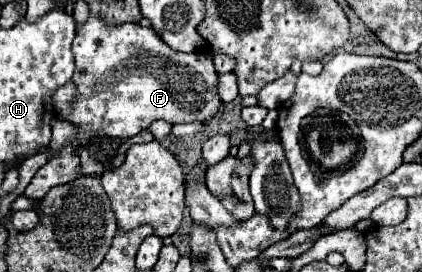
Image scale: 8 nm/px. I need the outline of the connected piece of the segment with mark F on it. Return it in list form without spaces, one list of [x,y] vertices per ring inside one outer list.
[[[89,16],[85,26],[75,34],[73,40],[75,54],[75,74],[73,84],[77,86],[73,98],[73,110],[67,120],[77,126],[77,140],[83,148],[89,146],[91,138],[107,136],[107,138],[133,138],[141,130],[145,130],[155,120],[165,120],[169,124],[189,124],[189,122],[209,122],[215,118],[221,106],[221,98],[217,94],[217,78],[213,66],[211,52],[195,52],[183,54],[171,50],[161,42],[153,28],[143,28],[139,24],[123,24],[123,26],[107,26],[101,18]]]

